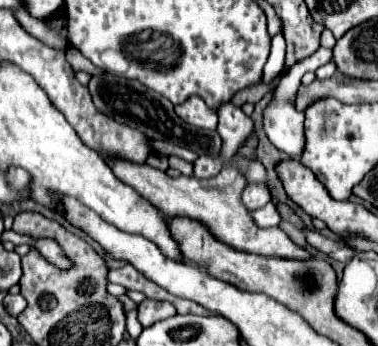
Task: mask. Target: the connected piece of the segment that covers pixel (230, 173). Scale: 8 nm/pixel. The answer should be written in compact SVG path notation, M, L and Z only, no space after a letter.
M107 159L113 173L123 179L123 183L131 185L137 193L141 193L149 203L153 203L157 209L161 209L165 215L191 215L191 219L203 219L207 227L211 227L211 235L215 239L221 239L221 243L227 243L229 247L235 247L237 251L247 251L263 257L281 257L281 259L299 259L307 261L313 255L305 251L303 247L295 245L279 227L259 227L249 211L241 205L239 197L247 181L243 175L235 169L223 169L219 175L211 179L195 179L195 177L169 177L165 171L153 169L149 165L137 165L129 161L119 159Z

